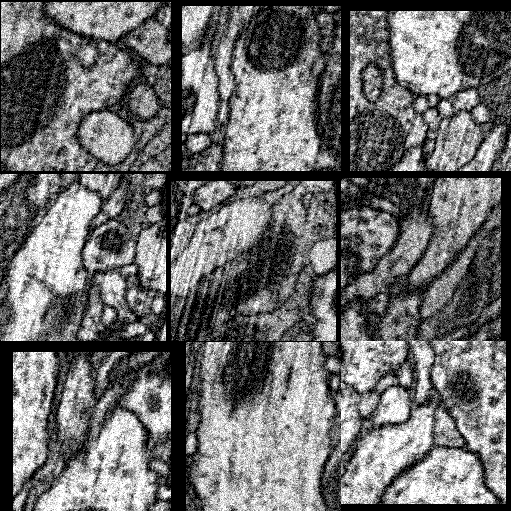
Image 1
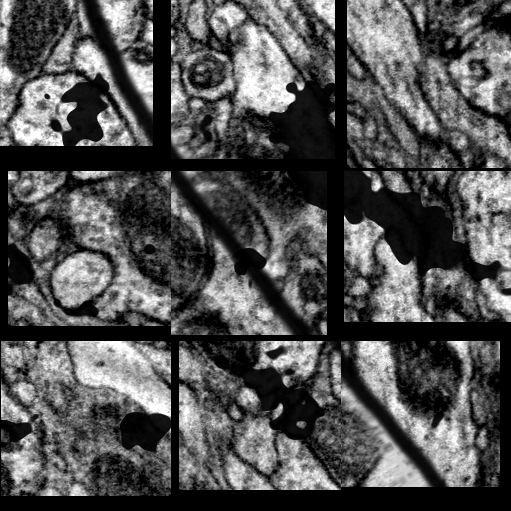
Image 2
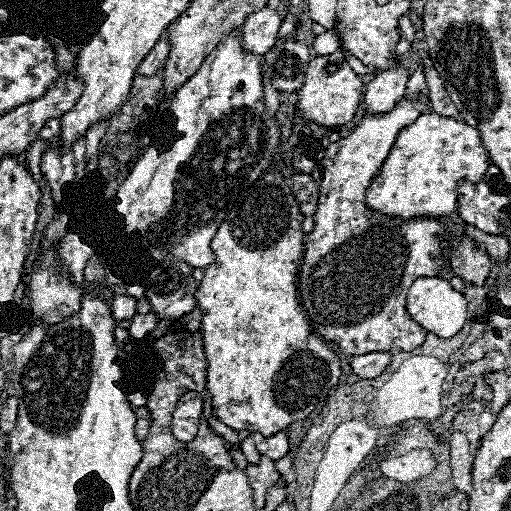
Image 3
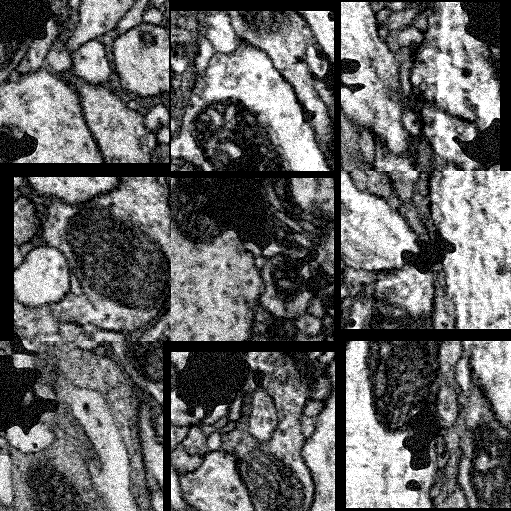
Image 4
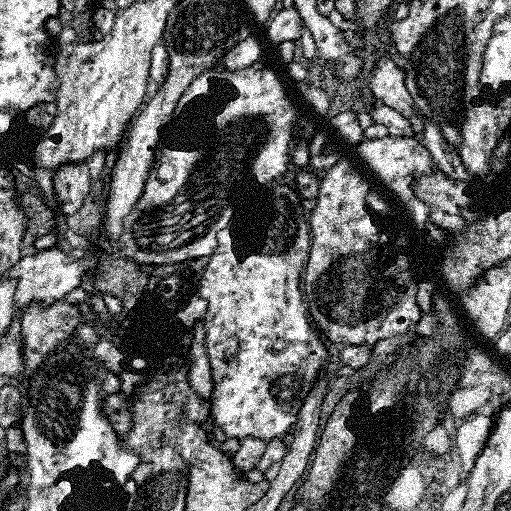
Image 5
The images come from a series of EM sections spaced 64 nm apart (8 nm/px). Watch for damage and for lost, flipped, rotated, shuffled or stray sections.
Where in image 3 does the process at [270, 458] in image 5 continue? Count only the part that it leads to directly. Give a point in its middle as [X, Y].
[277, 446]

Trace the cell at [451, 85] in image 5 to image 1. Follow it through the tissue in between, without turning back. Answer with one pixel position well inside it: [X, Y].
[481, 370]

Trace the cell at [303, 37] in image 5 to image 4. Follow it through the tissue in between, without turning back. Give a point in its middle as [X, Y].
[130, 20]

